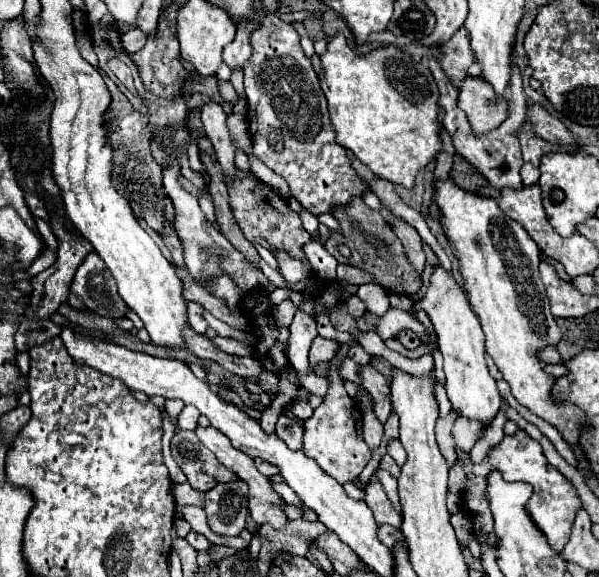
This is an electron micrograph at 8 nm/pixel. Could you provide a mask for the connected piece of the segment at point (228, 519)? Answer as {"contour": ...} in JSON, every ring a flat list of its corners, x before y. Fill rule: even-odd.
{"contour":[[237,480,229,484,217,484,205,494,187,490,187,484,173,488,177,504,203,506,209,528,217,534,237,536,245,528,247,518,247,484]]}

